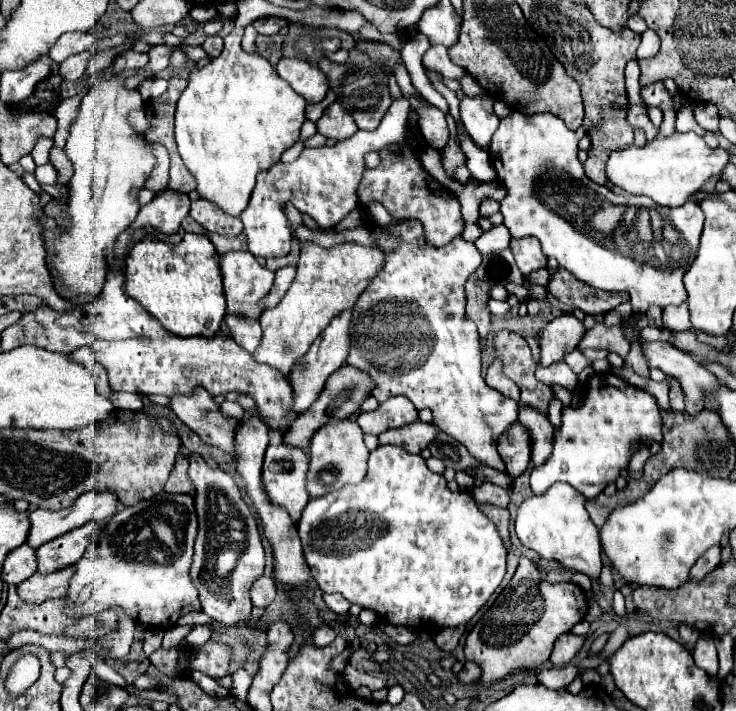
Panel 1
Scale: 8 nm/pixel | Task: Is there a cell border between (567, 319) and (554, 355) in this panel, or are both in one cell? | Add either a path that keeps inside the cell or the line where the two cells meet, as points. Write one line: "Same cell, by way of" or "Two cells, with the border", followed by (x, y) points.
Same cell, by way of (554, 334)

